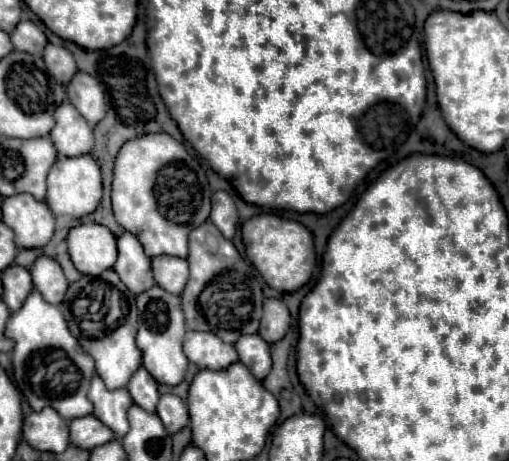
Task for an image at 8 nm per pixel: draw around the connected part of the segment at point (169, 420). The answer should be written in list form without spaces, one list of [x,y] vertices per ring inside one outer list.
[[[163,394],[161,396],[161,400],[157,404],[157,414],[163,420],[163,424],[165,424],[169,434],[179,432],[189,422],[187,404],[179,396],[175,396],[175,394]]]

